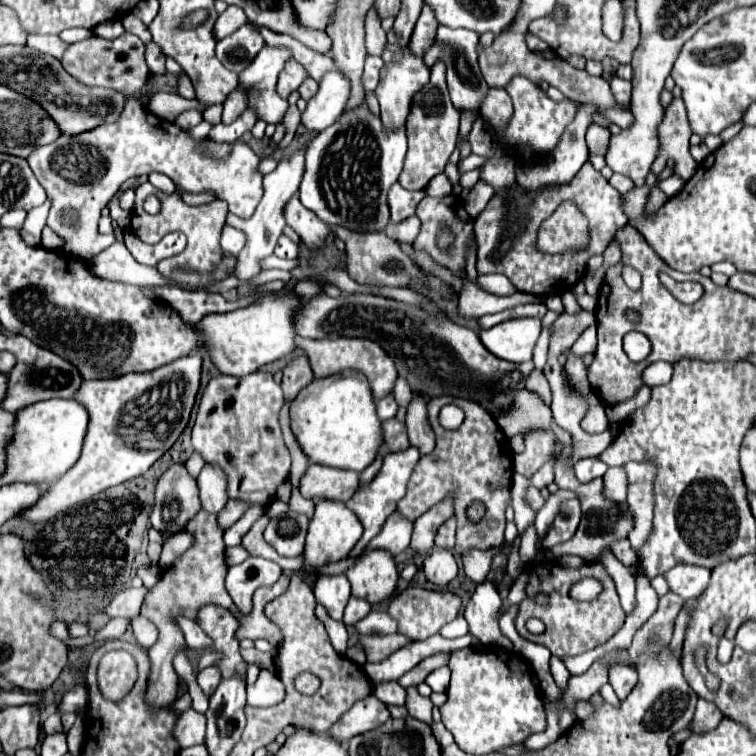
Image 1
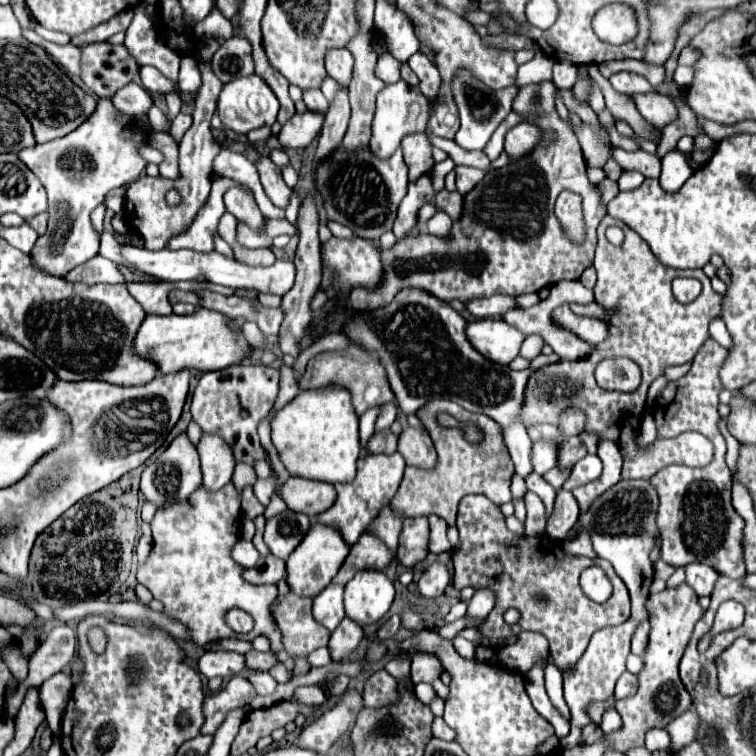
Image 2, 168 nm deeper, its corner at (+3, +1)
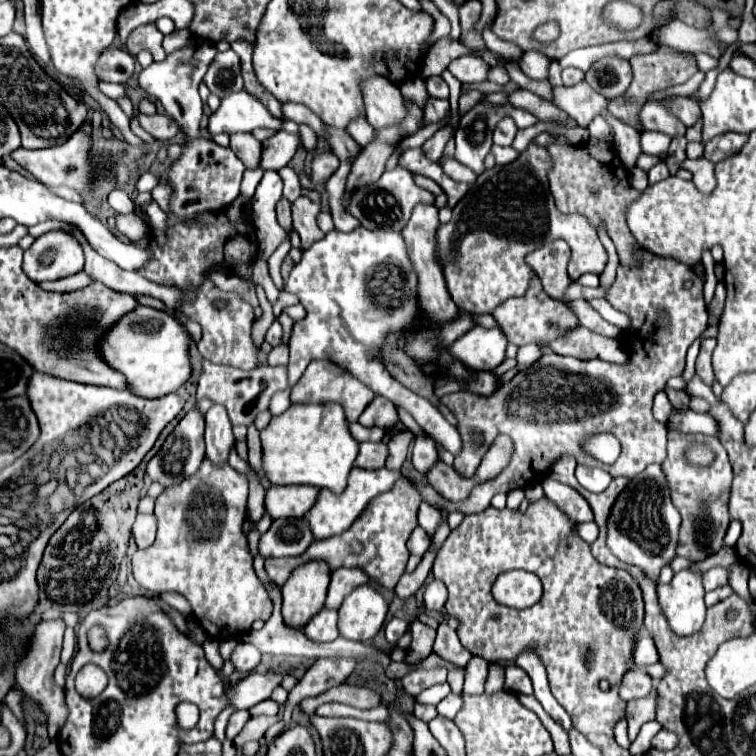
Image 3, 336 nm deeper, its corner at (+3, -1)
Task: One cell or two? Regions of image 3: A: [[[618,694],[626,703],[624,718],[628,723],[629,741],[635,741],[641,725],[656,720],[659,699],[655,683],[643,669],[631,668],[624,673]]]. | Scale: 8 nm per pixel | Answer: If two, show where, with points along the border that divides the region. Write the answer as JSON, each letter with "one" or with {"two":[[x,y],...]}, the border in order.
{"A":{"two":[[654,689],[643,697],[631,699],[626,703]]}}

